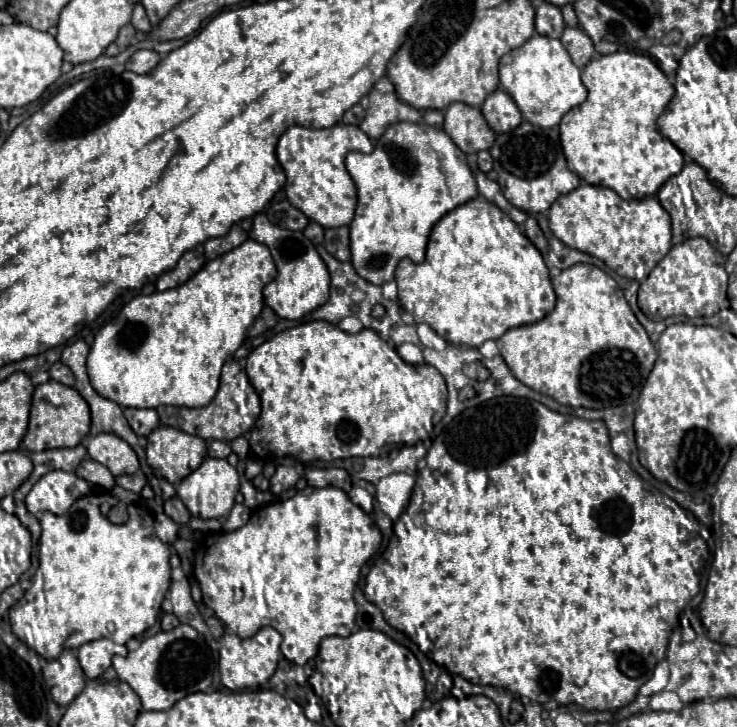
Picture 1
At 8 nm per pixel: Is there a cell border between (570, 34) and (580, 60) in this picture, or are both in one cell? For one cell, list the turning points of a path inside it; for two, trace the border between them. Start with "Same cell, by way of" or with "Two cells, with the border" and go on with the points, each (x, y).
Same cell, by way of (576, 40)

